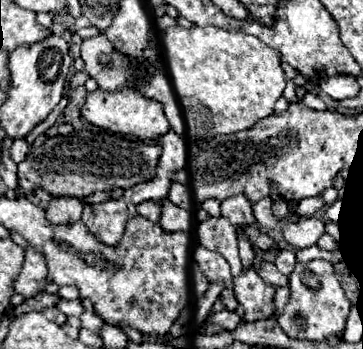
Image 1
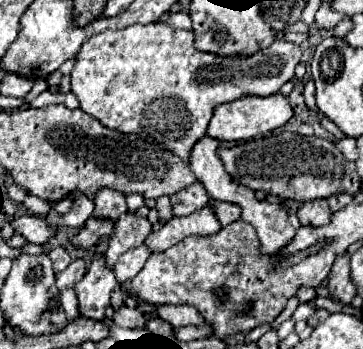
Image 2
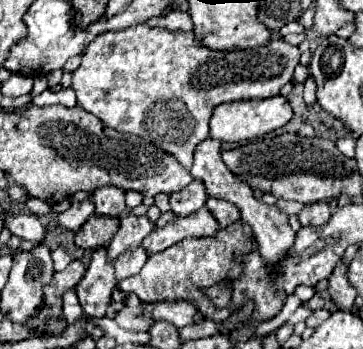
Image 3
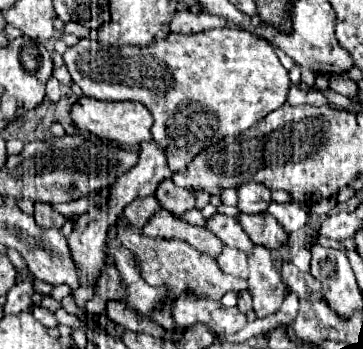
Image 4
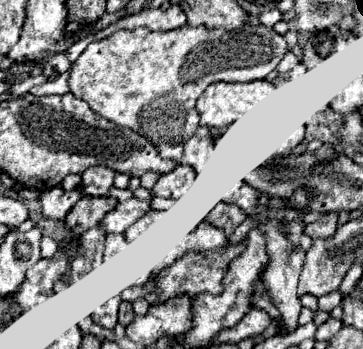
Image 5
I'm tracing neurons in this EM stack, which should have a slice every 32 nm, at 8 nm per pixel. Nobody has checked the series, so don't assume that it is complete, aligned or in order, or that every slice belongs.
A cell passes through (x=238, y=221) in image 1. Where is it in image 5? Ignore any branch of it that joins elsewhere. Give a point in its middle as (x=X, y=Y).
(x=96, y=182)

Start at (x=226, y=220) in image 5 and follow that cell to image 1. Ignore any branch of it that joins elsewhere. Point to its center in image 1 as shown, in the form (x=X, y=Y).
(x=149, y=211)

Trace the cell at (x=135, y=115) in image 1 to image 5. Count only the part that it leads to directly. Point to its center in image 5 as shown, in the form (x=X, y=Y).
(x=220, y=103)

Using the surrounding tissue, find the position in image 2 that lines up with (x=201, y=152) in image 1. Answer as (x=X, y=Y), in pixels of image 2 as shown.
(x=149, y=150)

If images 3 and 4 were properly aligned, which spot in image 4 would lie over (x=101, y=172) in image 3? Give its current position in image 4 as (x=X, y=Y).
(x=261, y=172)

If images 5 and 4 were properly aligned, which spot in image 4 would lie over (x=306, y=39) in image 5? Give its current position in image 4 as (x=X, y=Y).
(x=47, y=50)

